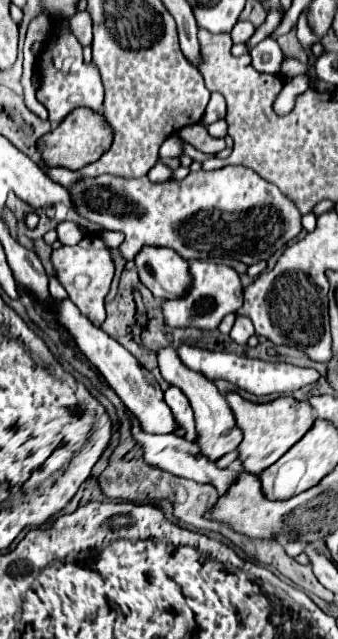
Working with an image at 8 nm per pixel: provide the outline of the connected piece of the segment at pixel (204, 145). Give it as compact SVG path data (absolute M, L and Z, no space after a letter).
M200 124L185 126L179 134L181 139L203 153L217 154L226 147L225 139L212 137L207 128Z

